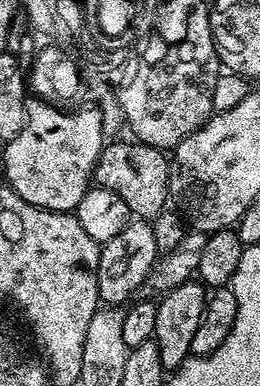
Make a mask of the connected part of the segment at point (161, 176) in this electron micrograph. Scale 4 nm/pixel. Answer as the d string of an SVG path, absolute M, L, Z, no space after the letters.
M138 140L131 142L108 141L104 145L95 165L93 182L94 185L101 188L109 188L109 192L117 192L117 196L121 196L121 200L125 200L125 204L131 209L132 215L136 219L152 220L162 213L169 202L169 158L164 151L155 146L147 146Z

